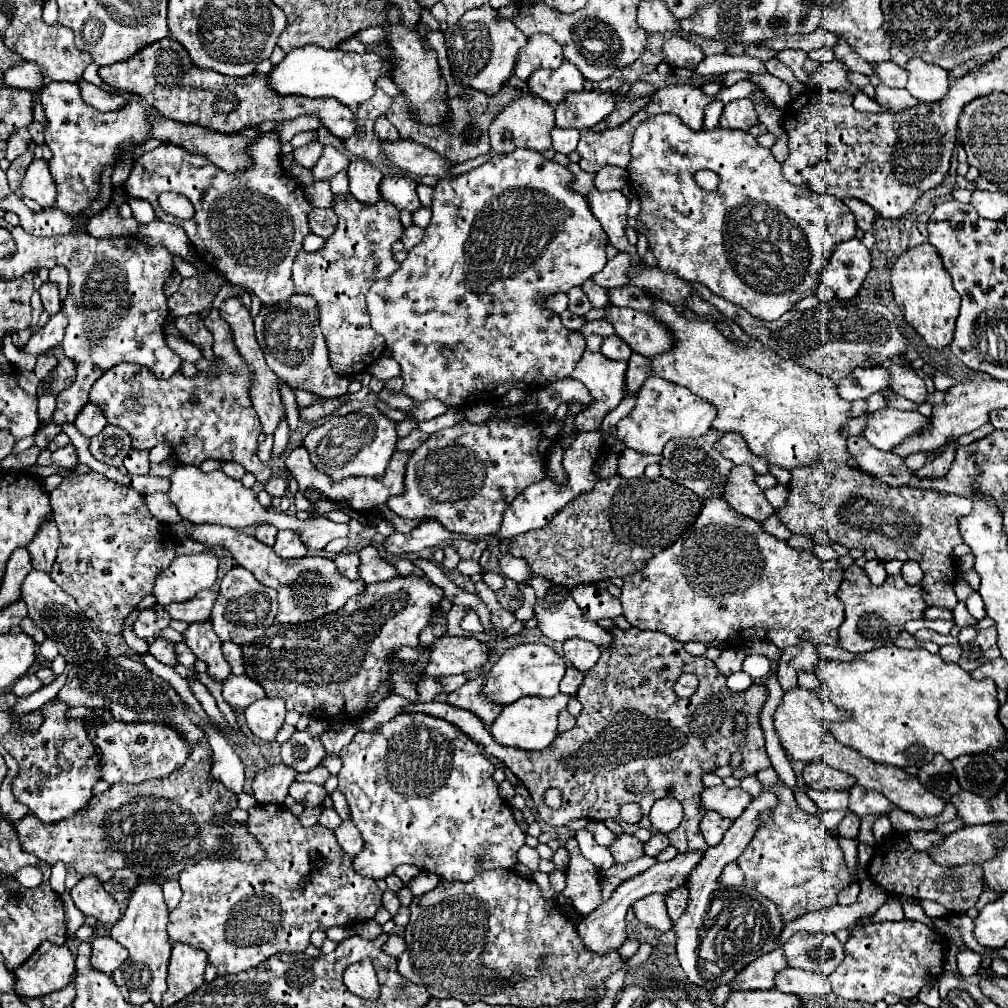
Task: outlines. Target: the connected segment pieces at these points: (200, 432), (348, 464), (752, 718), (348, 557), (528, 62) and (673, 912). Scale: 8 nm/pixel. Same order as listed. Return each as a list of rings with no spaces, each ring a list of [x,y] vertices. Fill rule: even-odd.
[[[217,309],[207,313],[204,324],[212,333],[213,352],[217,357],[217,369],[212,373],[197,373],[189,379],[177,371],[169,379],[159,379],[143,365],[119,363],[91,387],[89,403],[103,411],[109,425],[127,431],[131,447],[137,451],[149,451],[157,443],[169,443],[173,457],[181,465],[199,467],[205,459],[235,461],[251,471],[259,483],[265,483],[271,477],[271,469],[257,457],[257,435],[261,427],[249,397],[251,369],[239,355],[231,327],[221,319]]]
[[[363,407],[359,411],[353,411],[343,417],[333,417],[325,421],[323,425],[309,431],[303,445],[309,451],[311,463],[331,475],[333,479],[345,479],[347,475],[363,475],[363,477],[375,477],[383,475],[385,467],[395,451],[397,445],[397,429],[395,421],[385,417],[383,411],[377,407]]]
[[[631,627],[629,631],[623,629],[611,629],[615,631],[615,643],[619,643],[619,651],[601,651],[599,663],[585,675],[583,687],[577,691],[577,699],[583,703],[581,713],[577,715],[577,725],[567,731],[559,733],[555,743],[547,747],[547,751],[511,751],[511,747],[499,747],[495,739],[491,739],[489,729],[467,709],[455,709],[447,703],[415,703],[409,705],[405,711],[419,711],[429,713],[441,719],[447,719],[449,723],[455,723],[463,733],[471,735],[477,743],[485,747],[485,753],[491,757],[497,757],[503,761],[507,769],[515,773],[515,777],[529,789],[531,799],[535,803],[535,809],[539,817],[553,825],[563,827],[573,819],[593,819],[593,821],[605,821],[605,819],[619,819],[619,807],[625,803],[637,803],[643,811],[643,819],[637,823],[637,827],[645,827],[651,833],[655,833],[653,825],[649,823],[649,811],[651,805],[657,799],[673,797],[683,807],[683,821],[673,831],[667,833],[669,845],[677,849],[677,853],[689,853],[689,851],[705,851],[707,843],[699,831],[699,823],[703,819],[703,813],[699,811],[699,803],[693,803],[693,797],[699,795],[703,789],[701,777],[705,773],[715,771],[721,765],[729,765],[729,759],[735,751],[743,753],[743,763],[733,771],[737,779],[743,779],[747,775],[757,773],[759,769],[771,767],[771,761],[765,753],[765,739],[763,731],[757,723],[757,715],[767,699],[767,689],[751,685],[743,693],[735,693],[725,685],[725,675],[717,671],[715,663],[707,657],[693,657],[689,655],[681,643],[675,643],[675,639],[667,639],[667,635],[659,631],[639,631]],[[681,673],[693,673],[699,679],[699,687],[689,699],[681,699],[673,693],[673,685]],[[735,713],[745,713],[747,717],[747,737],[739,735],[733,727]],[[547,789],[561,789],[563,801],[559,809],[551,809],[545,805],[545,791]]]
[[[341,553],[335,559],[335,565],[337,565],[339,573],[345,575],[347,579],[359,579],[359,557],[357,557],[357,553]]]
[[[531,35],[527,45],[519,49],[513,75],[529,79],[535,69],[555,69],[563,63],[563,51],[549,35]]]
[[[683,885],[673,889],[665,897],[665,905],[667,905],[667,913],[671,919],[677,919],[677,915],[683,915],[683,911],[687,909],[687,889]]]

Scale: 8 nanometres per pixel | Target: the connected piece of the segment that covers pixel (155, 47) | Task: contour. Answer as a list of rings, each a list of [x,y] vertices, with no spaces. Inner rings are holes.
[[[161,39],[159,43],[151,43],[135,55],[135,59],[129,59],[127,63],[115,63],[111,67],[101,67],[99,77],[109,87],[123,91],[123,93],[135,93],[149,101],[151,107],[155,107],[163,117],[179,121],[179,123],[195,123],[201,127],[209,127],[219,133],[239,133],[249,127],[259,127],[263,121],[287,121],[301,115],[313,115],[321,121],[323,127],[327,127],[335,137],[347,139],[355,131],[355,113],[349,107],[343,107],[337,99],[307,99],[307,97],[279,97],[267,87],[265,75],[249,75],[249,77],[225,77],[217,71],[199,71],[195,67],[185,51],[183,45],[177,43],[177,39]]]

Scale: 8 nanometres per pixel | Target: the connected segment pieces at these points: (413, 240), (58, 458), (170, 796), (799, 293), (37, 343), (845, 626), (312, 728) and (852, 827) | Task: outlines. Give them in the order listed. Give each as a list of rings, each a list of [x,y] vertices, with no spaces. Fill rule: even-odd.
[[[415,225],[407,227],[407,229],[403,231],[403,237],[401,237],[405,251],[411,251],[417,243],[421,243],[421,239],[423,239],[423,229],[419,229],[419,227],[415,227]]]
[[[69,443],[69,445],[53,451],[53,453],[51,453],[51,459],[53,459],[53,463],[59,465],[59,467],[73,469],[73,467],[77,465],[77,451],[75,451],[75,447]]]
[[[199,739],[187,763],[167,779],[151,779],[139,785],[115,785],[93,797],[73,817],[55,825],[39,823],[35,815],[23,817],[17,821],[19,825],[15,823],[19,845],[25,853],[33,853],[47,865],[63,861],[67,871],[81,877],[95,875],[101,883],[109,881],[117,869],[127,865],[131,865],[131,869],[145,879],[171,879],[181,873],[185,865],[197,863],[199,859],[209,857],[213,851],[229,849],[229,845],[223,845],[223,839],[233,843],[237,859],[259,863],[259,859],[263,859],[263,849],[259,843],[255,843],[255,839],[251,839],[251,835],[247,835],[243,825],[227,821],[215,827],[209,823],[213,817],[237,807],[235,793],[223,787],[219,781],[209,779],[209,767],[209,741]],[[135,857],[143,857],[145,861]]]
[[[656,115],[643,122],[635,135],[633,135],[633,143],[631,143],[631,163],[627,167],[627,173],[629,173],[629,185],[639,193],[639,199],[641,199],[641,213],[639,213],[639,221],[647,227],[647,239],[649,239],[649,247],[657,259],[657,267],[661,271],[667,271],[667,273],[675,273],[677,277],[681,277],[683,281],[689,281],[689,283],[703,283],[713,295],[717,297],[723,297],[725,301],[731,301],[739,307],[743,307],[745,311],[749,311],[753,317],[761,319],[761,321],[775,321],[779,319],[783,313],[791,311],[801,299],[817,293],[817,287],[821,283],[821,271],[823,271],[823,265],[827,261],[827,257],[833,253],[833,249],[843,243],[843,241],[849,241],[855,237],[855,217],[851,215],[851,211],[847,211],[847,207],[843,205],[843,201],[835,199],[833,195],[819,195],[815,191],[809,191],[807,187],[799,187],[799,185],[791,185],[783,173],[781,173],[781,163],[771,155],[769,149],[761,147],[757,143],[757,139],[747,133],[747,131],[723,131],[723,129],[713,129],[713,131],[691,131],[689,127],[683,125],[683,121],[677,117],[677,115]],[[701,169],[709,169],[709,171],[715,171],[721,179],[719,187],[715,191],[705,191],[701,189],[697,183],[695,183],[695,173],[701,171]]]
[[[59,311],[55,317],[49,319],[49,323],[39,331],[39,335],[31,337],[31,339],[21,347],[21,351],[23,351],[25,355],[33,355],[33,357],[39,357],[39,355],[49,353],[51,349],[55,349],[55,347],[61,345],[63,335],[65,335],[65,327],[67,327],[67,319],[65,319],[65,315]]]
[[[851,565],[843,571],[839,601],[845,605],[845,621],[839,627],[839,647],[851,653],[865,653],[895,643],[905,623],[911,619],[923,619],[923,611],[929,607],[923,599],[921,583],[907,585],[899,573],[887,575],[883,585],[873,585],[857,565]]]
[[[311,719],[305,731],[297,731],[287,743],[281,745],[281,761],[293,767],[297,773],[307,773],[315,769],[325,757],[325,749],[319,741],[321,733],[323,721]]]
[[[849,811],[845,819],[839,823],[839,835],[847,839],[857,839],[857,833],[859,833],[859,817]]]

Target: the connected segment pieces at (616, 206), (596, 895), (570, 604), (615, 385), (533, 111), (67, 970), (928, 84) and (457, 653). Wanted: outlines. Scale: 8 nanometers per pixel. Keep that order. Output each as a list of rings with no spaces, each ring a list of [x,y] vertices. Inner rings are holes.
[[[591,191],[587,199],[591,203],[591,211],[603,225],[609,243],[619,251],[637,251],[625,237],[629,199],[621,191]]]
[[[569,839],[565,849],[569,851],[569,865],[565,869],[567,885],[563,895],[573,901],[573,907],[579,915],[589,915],[589,911],[599,907],[603,901],[599,889],[599,869],[581,855],[575,839]]]
[[[571,595],[563,603],[557,603],[551,609],[543,609],[541,601],[537,601],[535,613],[537,613],[537,623],[541,633],[553,641],[563,643],[567,639],[577,637],[577,639],[591,641],[597,647],[609,647],[613,641],[609,629],[603,629],[595,621],[587,619],[583,611],[575,605]]]
[[[585,349],[583,357],[579,359],[579,363],[575,365],[575,369],[571,373],[571,379],[581,381],[589,389],[589,393],[595,397],[595,403],[591,407],[587,407],[587,411],[581,411],[575,417],[575,429],[579,433],[599,429],[603,417],[619,405],[619,401],[623,399],[623,389],[625,389],[625,373],[627,373],[627,361],[611,361],[611,359],[603,357],[603,353],[593,353],[593,351]]]
[[[523,95],[521,99],[511,101],[501,109],[501,113],[493,119],[489,125],[489,139],[491,139],[491,151],[499,155],[513,153],[517,147],[527,147],[533,151],[543,153],[551,147],[551,129],[555,127],[555,111],[553,107],[543,99],[533,99],[535,95]]]
[[[43,943],[35,955],[19,971],[15,979],[19,983],[19,995],[33,999],[45,997],[53,991],[67,987],[75,977],[75,959],[67,945]]]
[[[913,57],[907,61],[905,69],[909,71],[905,89],[919,101],[933,103],[933,101],[939,101],[943,95],[947,95],[949,77],[947,77],[947,71],[941,69],[939,65]]]
[[[441,635],[429,647],[429,663],[425,675],[445,677],[457,673],[469,673],[485,665],[489,649],[473,637],[451,637]]]

